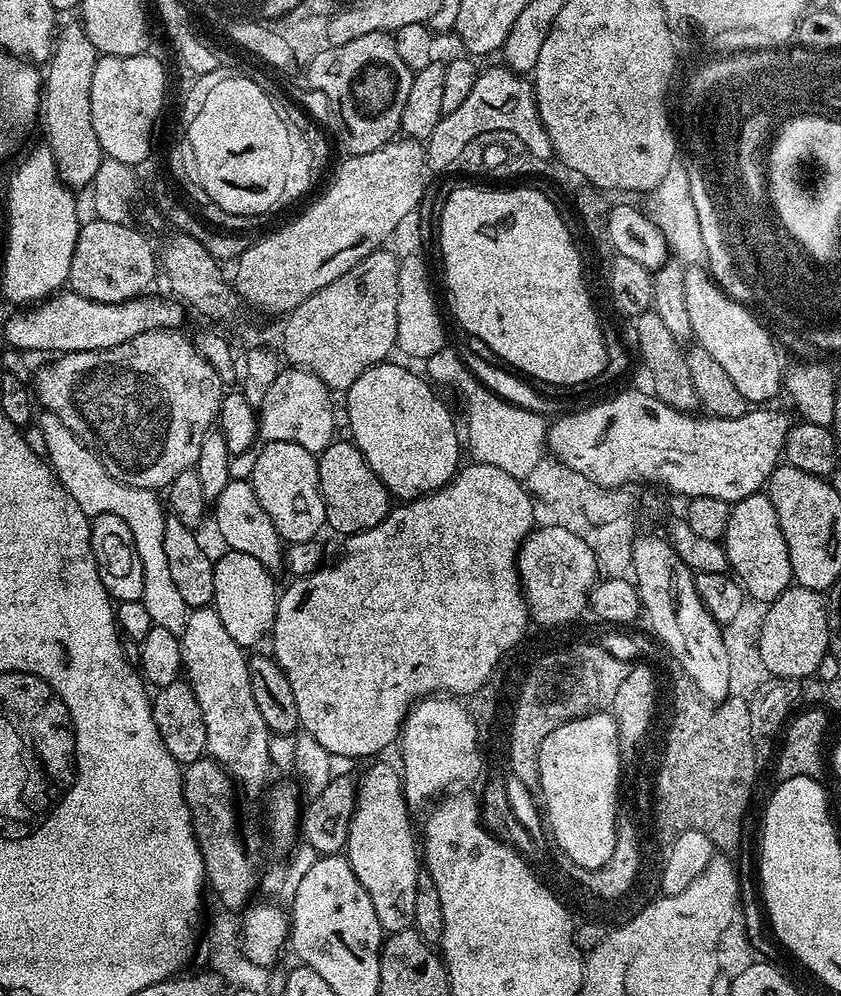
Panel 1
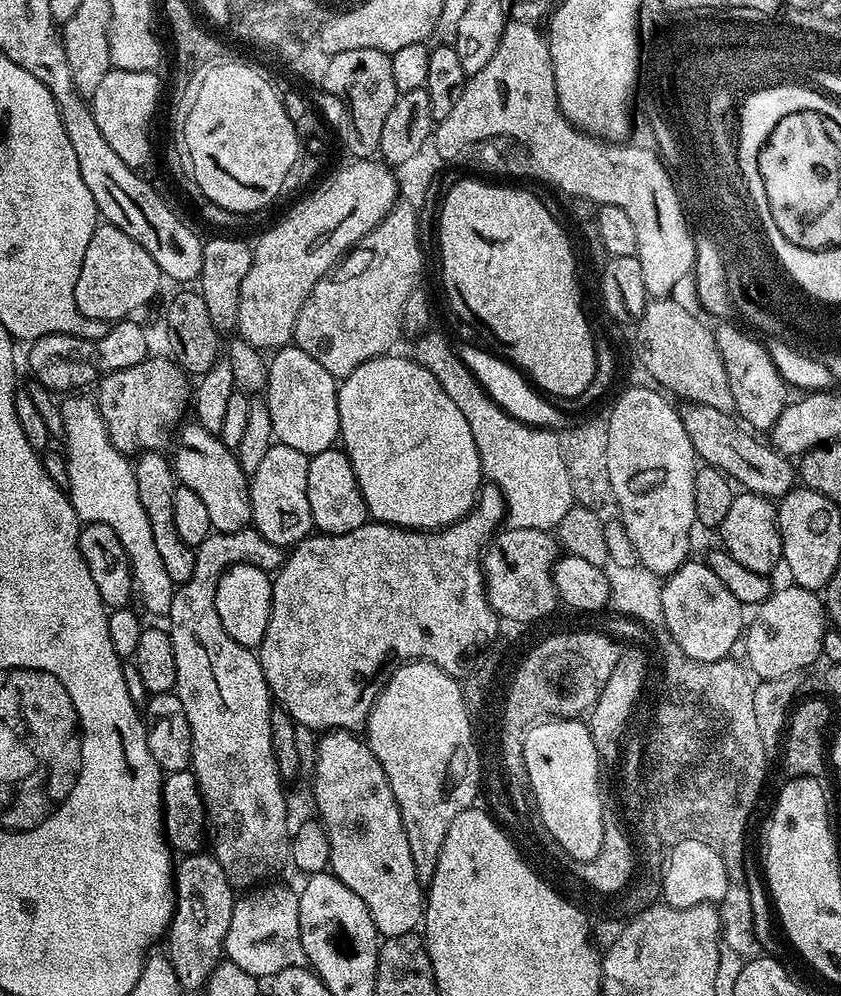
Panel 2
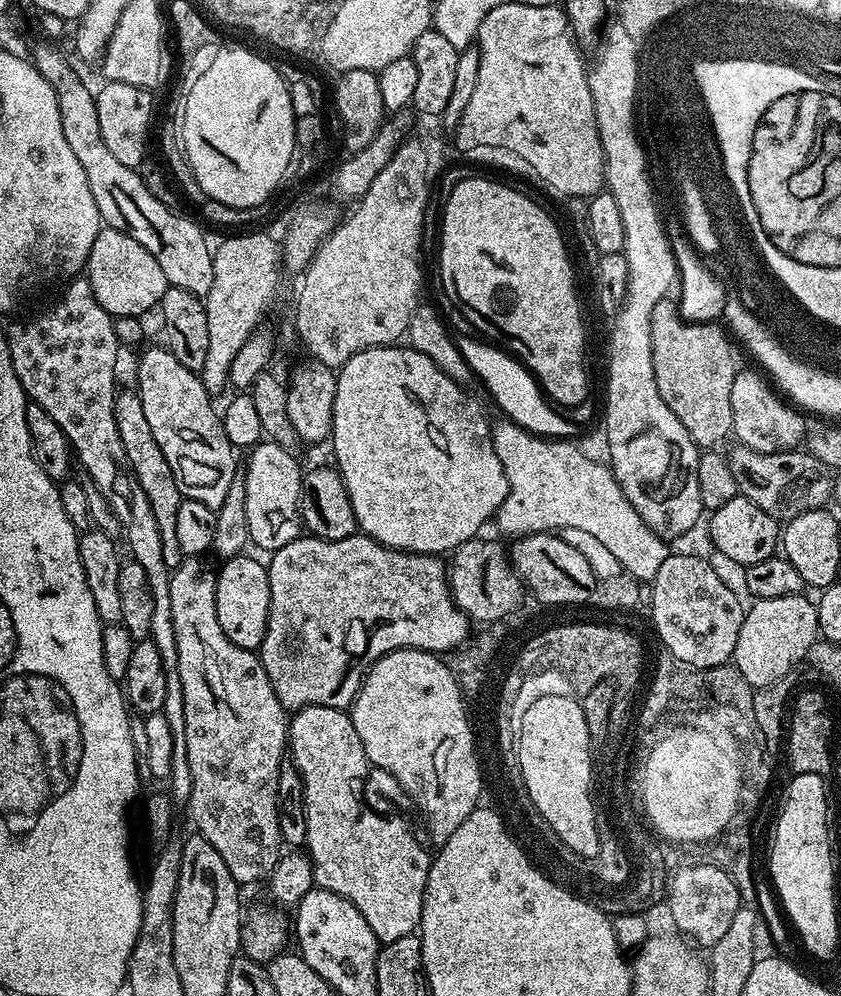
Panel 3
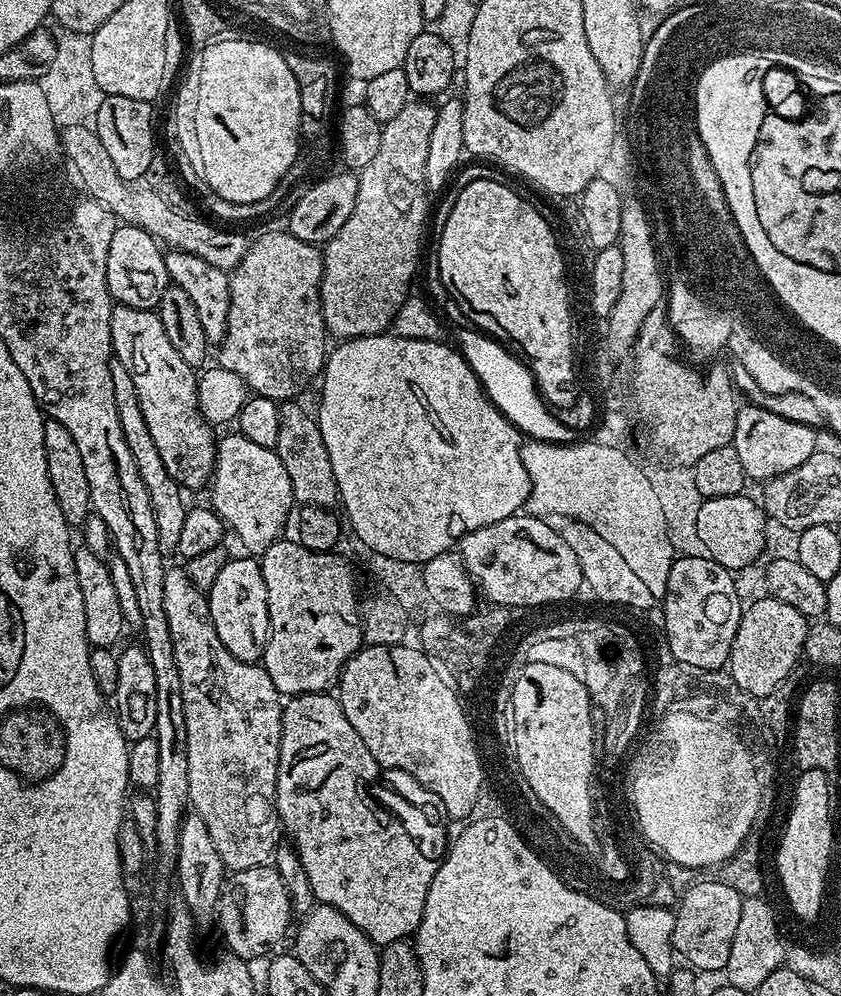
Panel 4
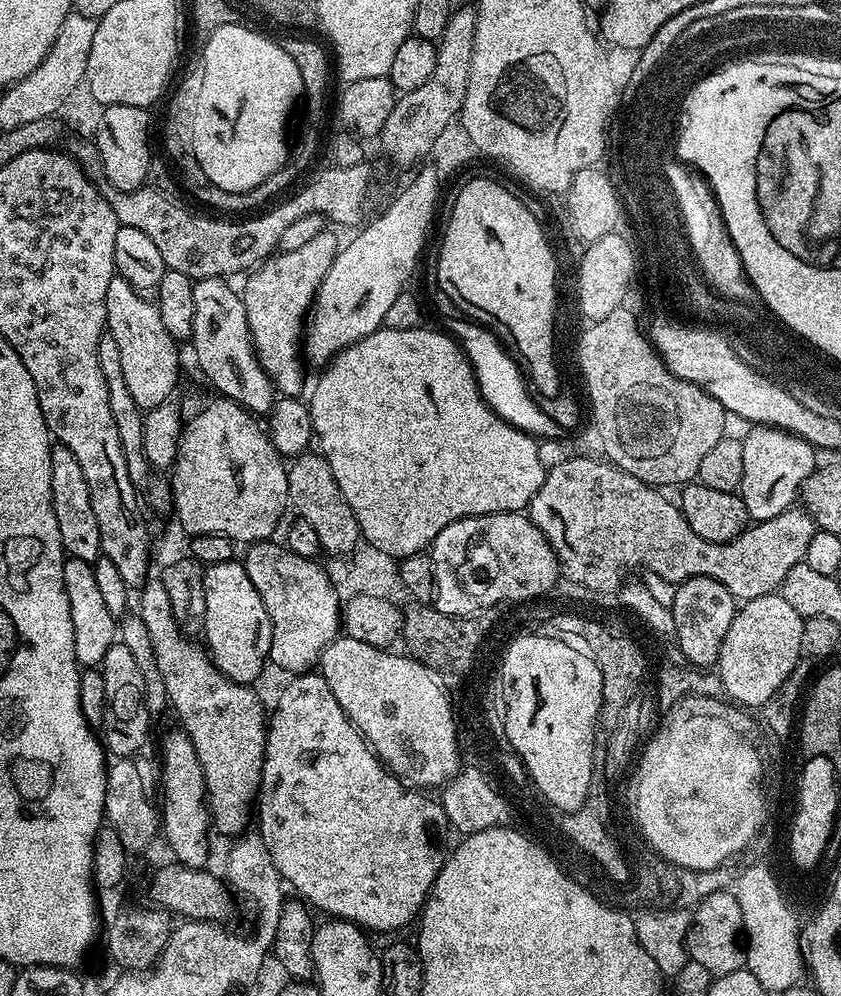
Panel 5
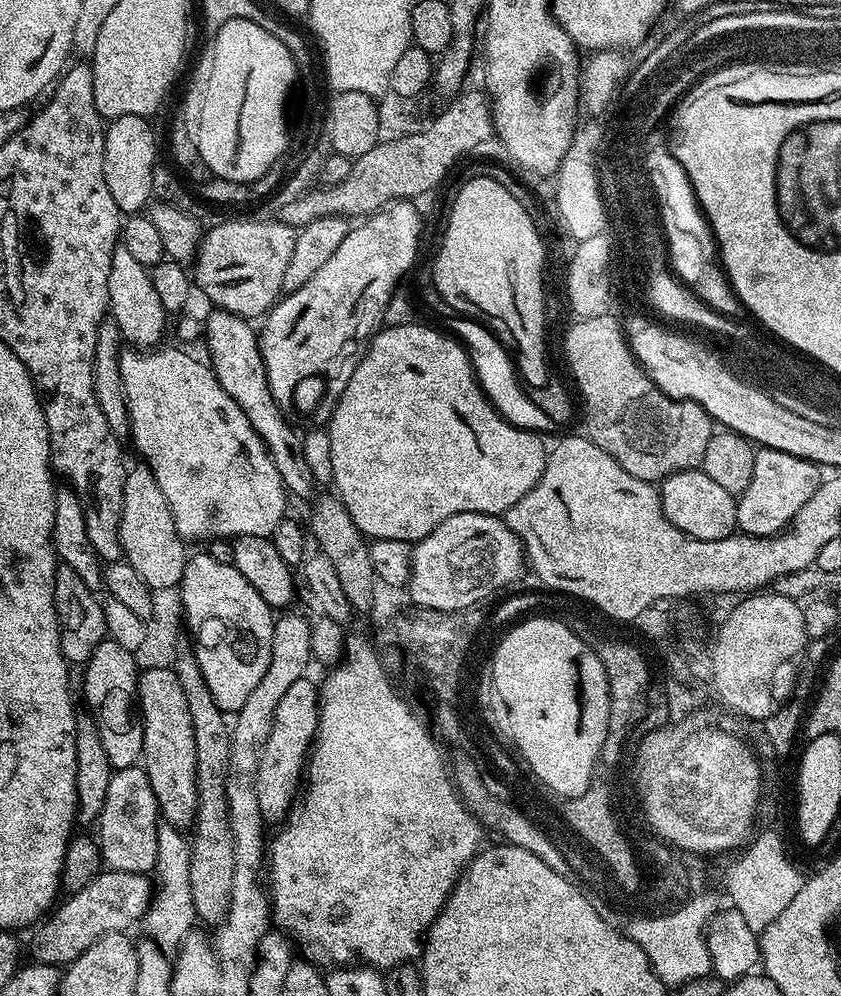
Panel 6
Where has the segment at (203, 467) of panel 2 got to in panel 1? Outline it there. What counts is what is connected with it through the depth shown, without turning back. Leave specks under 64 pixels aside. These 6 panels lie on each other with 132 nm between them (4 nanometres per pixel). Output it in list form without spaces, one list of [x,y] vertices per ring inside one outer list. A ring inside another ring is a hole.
[[[247,479],[229,480],[226,490],[222,490],[214,502],[214,512],[215,508],[216,532],[224,539],[223,547],[233,552],[250,554],[250,558],[258,558],[258,562],[262,562],[269,572],[279,573],[279,568],[285,563],[286,552],[270,514],[262,510],[262,502],[258,502],[258,494],[252,489],[251,483]]]

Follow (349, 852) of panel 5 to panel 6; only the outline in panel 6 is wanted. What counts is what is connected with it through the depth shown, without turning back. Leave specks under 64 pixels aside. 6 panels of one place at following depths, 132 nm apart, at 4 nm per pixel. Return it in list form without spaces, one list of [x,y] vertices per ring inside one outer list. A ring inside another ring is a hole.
[[[305,678],[294,682],[294,686],[286,690],[282,702],[278,702],[274,726],[270,730],[270,738],[266,738],[262,762],[258,762],[258,806],[262,806],[262,814],[268,822],[283,821],[291,812],[310,759],[310,745],[320,726],[320,693],[317,685],[310,681]]]

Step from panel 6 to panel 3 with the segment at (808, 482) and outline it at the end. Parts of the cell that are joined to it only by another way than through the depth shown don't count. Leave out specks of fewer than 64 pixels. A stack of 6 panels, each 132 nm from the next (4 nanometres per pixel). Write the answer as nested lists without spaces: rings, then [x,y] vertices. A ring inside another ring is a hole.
[[[741,367],[737,371],[730,393],[731,435],[737,436],[736,440],[741,445],[762,454],[799,449],[806,440],[804,420],[799,416],[801,413],[760,372],[759,374],[752,368]]]

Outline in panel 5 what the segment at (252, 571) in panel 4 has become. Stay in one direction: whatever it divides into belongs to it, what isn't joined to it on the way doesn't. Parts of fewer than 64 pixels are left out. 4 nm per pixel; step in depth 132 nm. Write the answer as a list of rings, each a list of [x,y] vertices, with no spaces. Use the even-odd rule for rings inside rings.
[[[230,559],[221,564],[207,565],[204,585],[206,618],[202,636],[208,639],[206,648],[212,661],[219,672],[236,684],[255,685],[255,680],[264,672],[264,664],[269,663],[272,623],[258,590],[254,590],[254,582],[250,582],[243,563]]]

